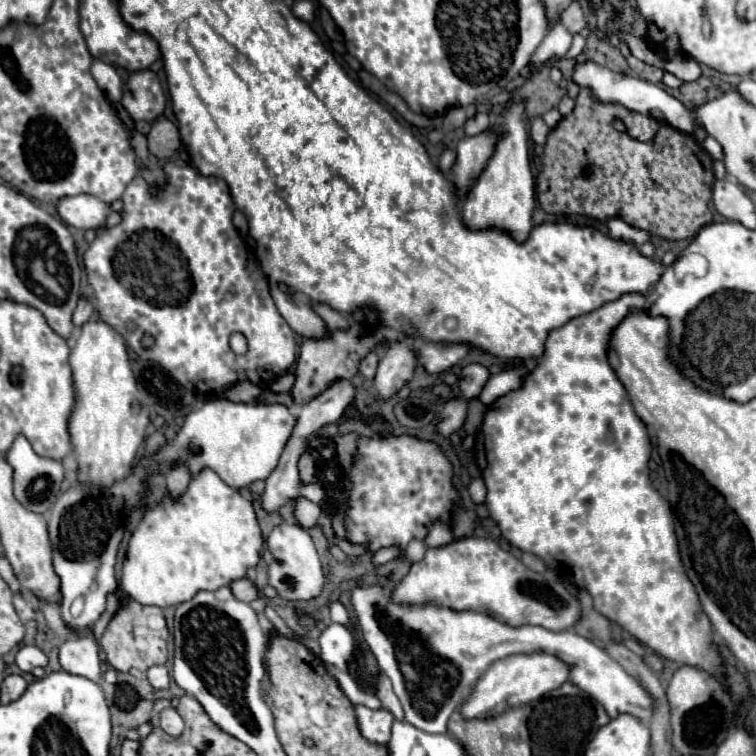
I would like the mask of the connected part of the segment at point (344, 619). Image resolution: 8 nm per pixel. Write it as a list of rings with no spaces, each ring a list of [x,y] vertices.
[[[339,601],[329,603],[329,611],[331,611],[331,621],[333,623],[341,623],[341,625],[349,625],[351,627],[351,617],[349,617],[347,609]]]

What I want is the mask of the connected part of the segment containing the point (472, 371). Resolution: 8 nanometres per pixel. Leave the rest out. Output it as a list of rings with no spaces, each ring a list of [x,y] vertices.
[[[467,365],[461,369],[461,379],[459,379],[459,391],[465,399],[475,399],[483,391],[485,383],[489,379],[489,371],[483,365]]]

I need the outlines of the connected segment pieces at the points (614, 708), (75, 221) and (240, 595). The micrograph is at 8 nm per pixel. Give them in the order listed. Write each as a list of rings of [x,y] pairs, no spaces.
[[[379,583],[357,585],[351,591],[351,605],[353,605],[355,617],[357,617],[361,637],[365,639],[371,653],[375,655],[381,671],[393,683],[393,691],[399,697],[403,711],[405,711],[405,721],[425,733],[445,733],[447,731],[449,715],[461,703],[461,699],[465,699],[465,695],[469,695],[471,683],[475,683],[485,673],[485,667],[489,667],[489,663],[493,663],[493,659],[503,659],[505,655],[533,653],[533,651],[547,651],[547,653],[553,653],[559,659],[563,659],[571,669],[571,681],[575,685],[579,685],[585,693],[589,693],[593,699],[597,699],[605,707],[605,711],[609,713],[611,719],[615,719],[617,715],[629,713],[629,715],[641,719],[643,723],[649,723],[655,713],[657,701],[649,695],[649,691],[637,679],[633,679],[633,675],[629,675],[615,659],[611,659],[601,645],[577,635],[575,631],[555,633],[555,631],[547,631],[543,627],[533,627],[533,625],[509,627],[489,615],[475,613],[475,611],[455,611],[449,607],[441,607],[437,603],[403,605],[403,603],[393,601],[389,597],[389,593],[391,591],[387,591]]]
[[[75,195],[61,199],[57,211],[67,225],[87,231],[105,227],[107,217],[111,215],[111,205],[97,199],[95,195]]]
[[[247,577],[233,581],[233,583],[231,583],[231,591],[233,591],[233,595],[235,595],[237,599],[241,599],[241,601],[245,601],[245,603],[251,603],[253,599],[259,597],[259,589],[257,589],[255,583],[251,583]]]

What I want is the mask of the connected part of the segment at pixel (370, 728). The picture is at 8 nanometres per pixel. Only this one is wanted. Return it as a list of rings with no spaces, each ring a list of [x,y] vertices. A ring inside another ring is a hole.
[[[355,705],[355,717],[357,717],[357,727],[361,735],[369,743],[387,745],[391,735],[391,723],[393,723],[393,715],[389,711],[385,709],[373,711],[365,705]]]

